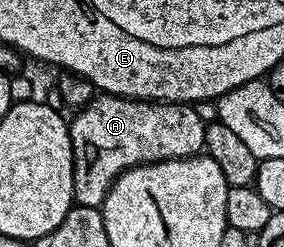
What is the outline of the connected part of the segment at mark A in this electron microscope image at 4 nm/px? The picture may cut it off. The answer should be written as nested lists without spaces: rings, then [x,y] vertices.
[[[96,95],[70,117],[73,142],[75,204],[102,209],[103,199],[121,173],[139,164],[179,160],[204,149],[206,121],[194,105],[128,100],[126,96]]]

